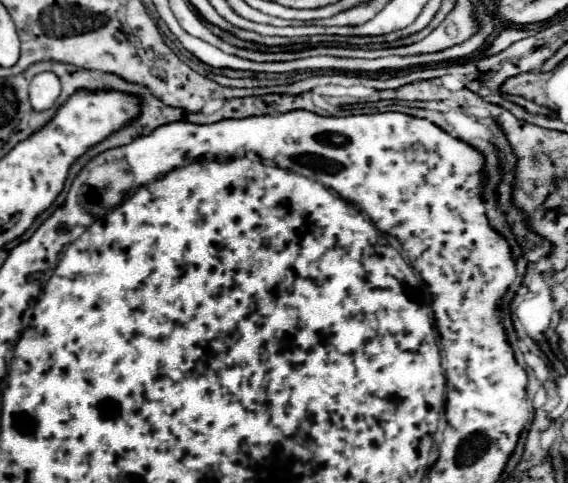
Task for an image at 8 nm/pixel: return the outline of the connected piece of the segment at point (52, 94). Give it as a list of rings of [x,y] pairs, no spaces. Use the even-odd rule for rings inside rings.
[[[41,72],[31,80],[29,98],[35,110],[47,110],[55,104],[61,92],[61,82],[53,72]]]

